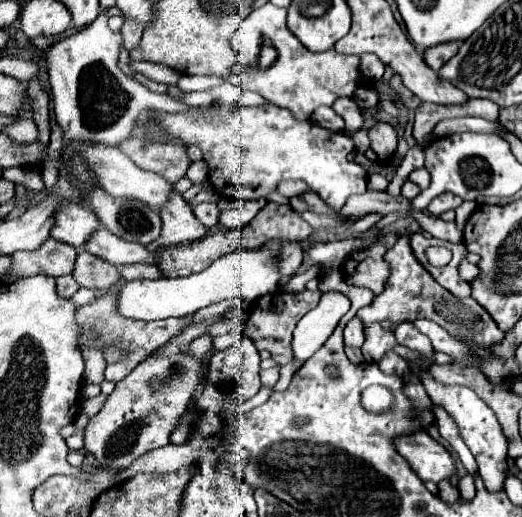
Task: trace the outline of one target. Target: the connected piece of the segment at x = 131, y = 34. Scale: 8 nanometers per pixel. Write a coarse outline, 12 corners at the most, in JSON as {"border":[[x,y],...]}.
{"border":[[124,19],[122,39],[130,51],[140,43],[142,25]]}

